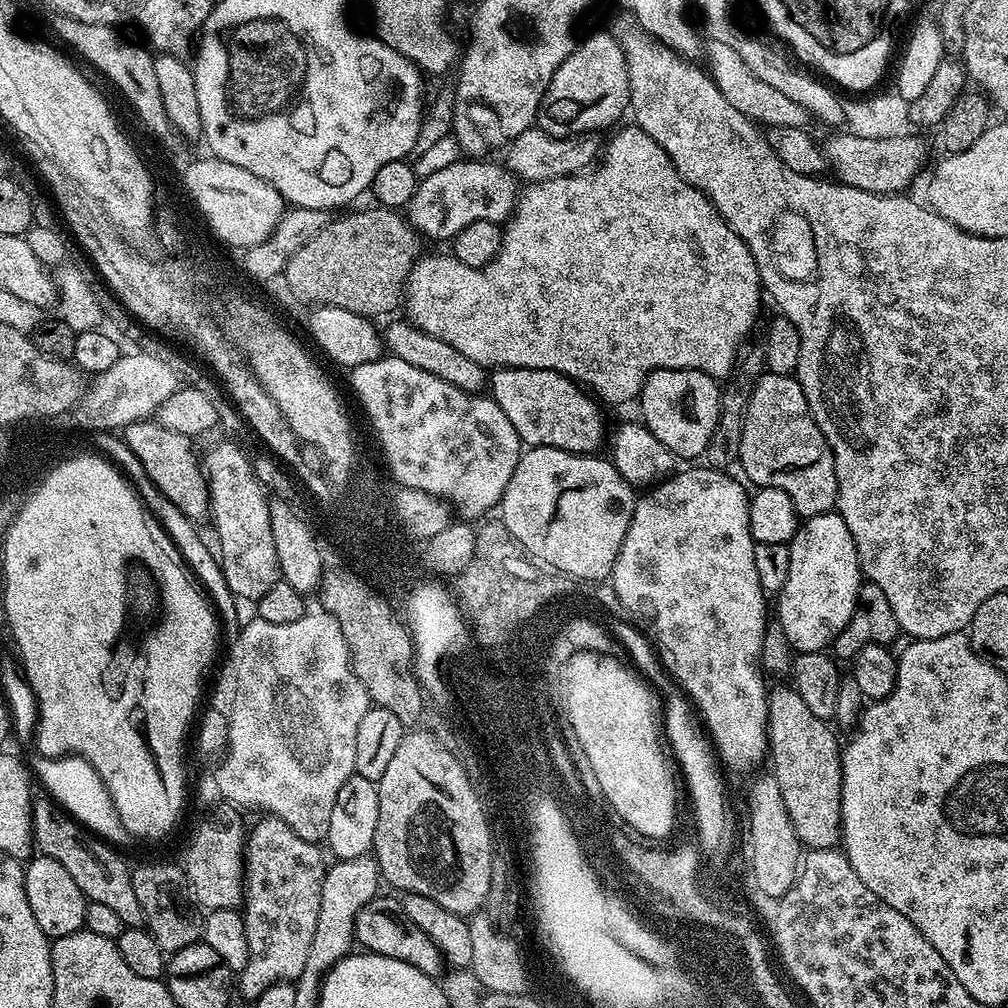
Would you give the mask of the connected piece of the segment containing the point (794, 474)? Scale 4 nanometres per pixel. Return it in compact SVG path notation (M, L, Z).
M765 371L755 377L756 385L751 385L748 393L748 405L744 411L742 426L742 446L740 462L746 468L751 483L756 488L774 486L786 490L794 502L796 512L802 518L820 516L836 508L836 471L834 458L822 430L812 421L812 415L806 402L806 394L797 382L795 375L783 376Z

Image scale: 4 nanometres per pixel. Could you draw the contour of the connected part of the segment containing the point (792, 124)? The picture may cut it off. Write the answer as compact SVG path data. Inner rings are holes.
M722 42L707 43L704 59L708 62L708 74L722 90L722 95L726 97L726 102L738 110L747 120L751 120L757 126L769 128L802 128L809 123L810 117L798 102L790 102L790 98L784 97L779 90L773 88L766 82L762 82L750 71L750 66L742 62L740 55L735 53L730 46L723 45Z

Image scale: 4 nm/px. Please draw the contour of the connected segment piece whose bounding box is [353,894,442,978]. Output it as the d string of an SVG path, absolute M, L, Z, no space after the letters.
M378 894L370 902L366 902L366 906L362 906L362 910L358 910L353 928L355 943L361 949L379 956L398 958L402 962L422 970L422 974L433 978L439 977L440 968L442 969L442 957L438 946L434 946L432 939L422 930L418 930L418 926L414 926L414 922L410 922L404 917L403 903L395 895L392 896Z

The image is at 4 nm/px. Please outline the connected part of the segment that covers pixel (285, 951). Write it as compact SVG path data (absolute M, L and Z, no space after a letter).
M265 815L264 820L260 820L256 825L251 825L250 831L246 836L244 845L244 898L242 901L242 915L244 917L244 925L246 926L246 946L250 946L250 958L246 962L246 966L238 974L238 992L248 999L248 1002L254 1002L262 994L262 990L266 990L275 984L286 984L295 982L302 974L302 970L306 966L306 958L310 954L310 942L314 942L314 930L318 926L318 910L322 902L322 882L326 871L326 863L320 857L320 852L315 843L311 840L303 840L298 838L298 834L294 834L294 830L290 830L290 826L286 826L286 822L282 822L277 816Z

